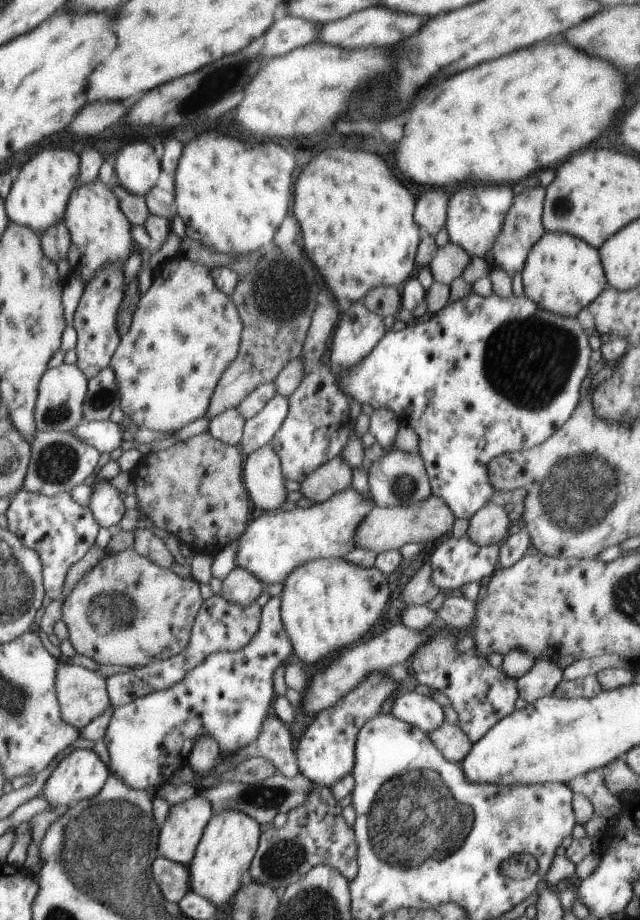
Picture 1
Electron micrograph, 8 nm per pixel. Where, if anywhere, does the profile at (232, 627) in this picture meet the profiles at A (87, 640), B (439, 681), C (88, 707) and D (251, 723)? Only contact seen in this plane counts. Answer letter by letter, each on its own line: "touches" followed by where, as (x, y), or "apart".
A: touches (184, 646)
B: apart
C: touches (107, 692)
D: touches (198, 664)

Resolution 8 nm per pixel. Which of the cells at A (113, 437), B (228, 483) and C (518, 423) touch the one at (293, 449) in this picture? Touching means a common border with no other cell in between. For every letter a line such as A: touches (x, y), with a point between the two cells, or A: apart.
A: apart
B: apart
C: touches (341, 390)

